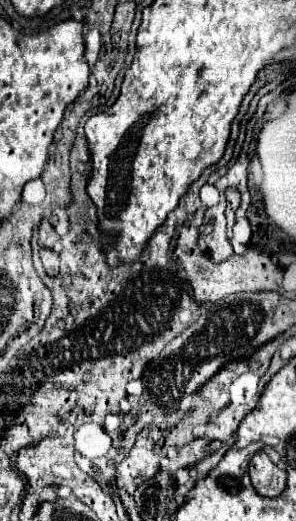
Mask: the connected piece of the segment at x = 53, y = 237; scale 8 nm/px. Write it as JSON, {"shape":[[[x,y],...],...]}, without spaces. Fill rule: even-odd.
{"shape":[[[41,220],[39,224],[39,244],[45,248],[55,248],[55,244],[59,242],[59,236],[55,232],[55,228],[49,224],[49,220]]]}

